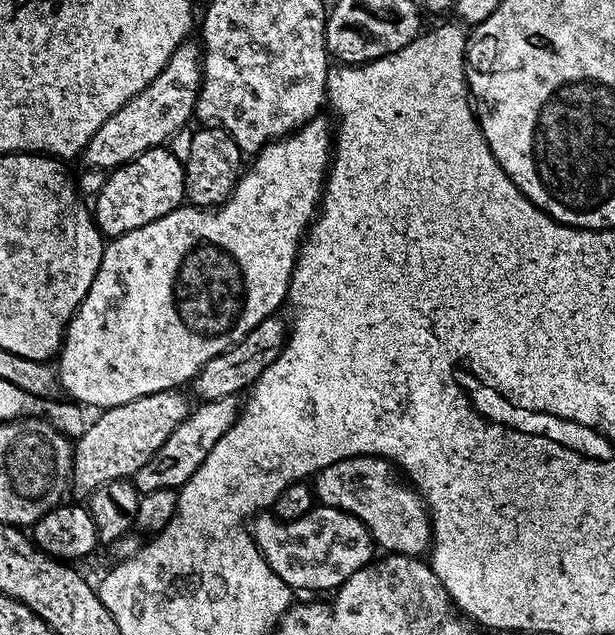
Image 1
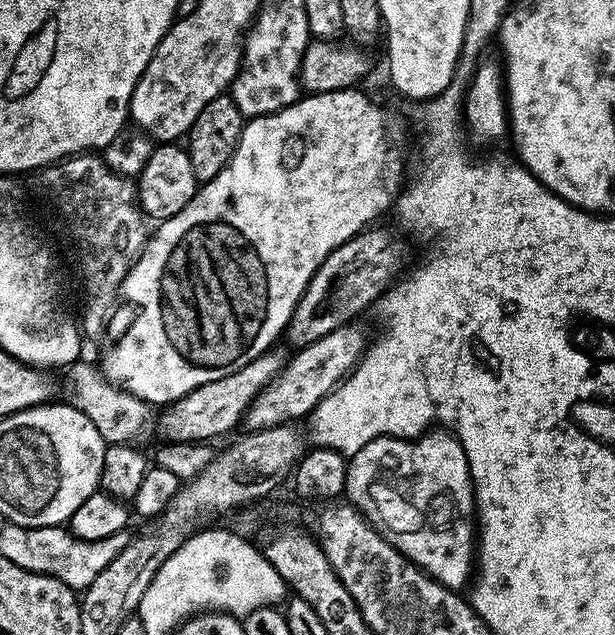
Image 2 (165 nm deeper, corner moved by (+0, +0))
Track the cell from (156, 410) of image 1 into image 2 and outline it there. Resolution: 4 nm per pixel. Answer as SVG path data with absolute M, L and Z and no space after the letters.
M276 351L263 352L242 370L234 370L234 374L218 378L218 382L206 382L190 390L190 394L172 401L160 416L160 428L168 435L165 437L172 442L209 442L215 436L226 435L231 428L239 429L250 405L264 387L280 375L280 369L286 363L286 356Z

